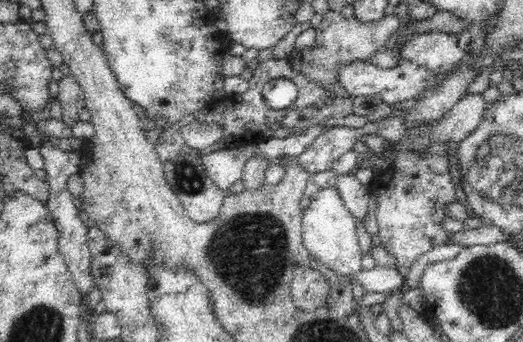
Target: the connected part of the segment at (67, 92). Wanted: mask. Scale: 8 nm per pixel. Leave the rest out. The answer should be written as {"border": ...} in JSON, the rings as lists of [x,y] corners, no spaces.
{"border":[[[72,74],[63,75],[59,80],[59,94],[54,98],[61,103],[62,118],[61,120],[68,126],[72,127],[80,121],[78,115],[86,107],[84,92],[76,78]]]}

